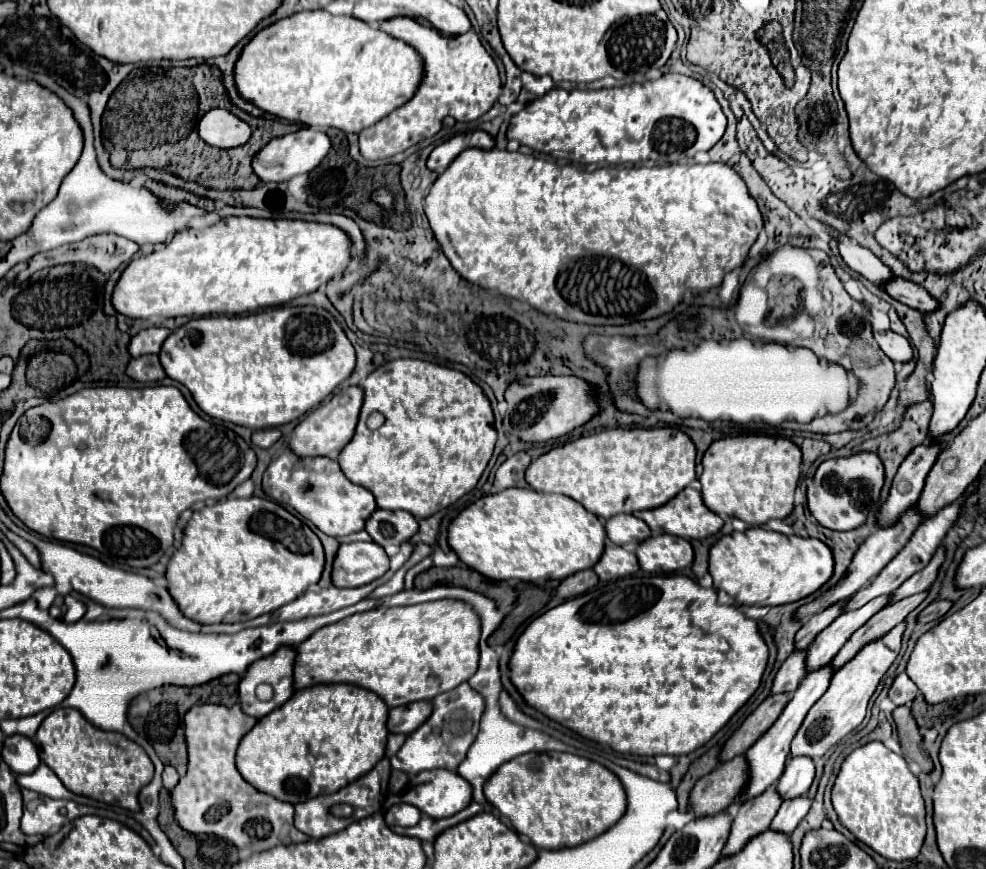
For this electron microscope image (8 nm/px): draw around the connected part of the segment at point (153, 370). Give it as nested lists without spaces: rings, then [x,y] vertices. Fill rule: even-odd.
[[[144,354],[140,358],[132,358],[126,368],[126,374],[138,382],[154,382],[166,378],[158,354]]]

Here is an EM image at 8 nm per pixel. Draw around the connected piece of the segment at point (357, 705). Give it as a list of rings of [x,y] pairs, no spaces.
[[[314,684],[298,690],[284,706],[258,720],[238,746],[236,768],[254,788],[290,804],[332,794],[370,772],[386,756],[386,720],[388,706],[372,690],[354,684]]]

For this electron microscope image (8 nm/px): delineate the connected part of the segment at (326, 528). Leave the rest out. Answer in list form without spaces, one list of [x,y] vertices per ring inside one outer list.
[[[290,448],[270,462],[264,472],[262,488],[272,500],[292,506],[304,518],[314,522],[324,534],[336,538],[364,530],[366,520],[376,510],[376,500],[372,492],[358,484],[352,484],[340,470],[338,462],[326,456],[300,458]]]

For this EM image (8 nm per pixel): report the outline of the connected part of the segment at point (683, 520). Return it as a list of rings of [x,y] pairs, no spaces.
[[[684,488],[678,496],[674,496],[668,504],[652,510],[634,512],[636,518],[642,518],[652,530],[662,530],[666,534],[674,534],[680,538],[706,538],[708,534],[716,534],[724,520],[710,512],[704,506],[702,494],[694,488]]]

